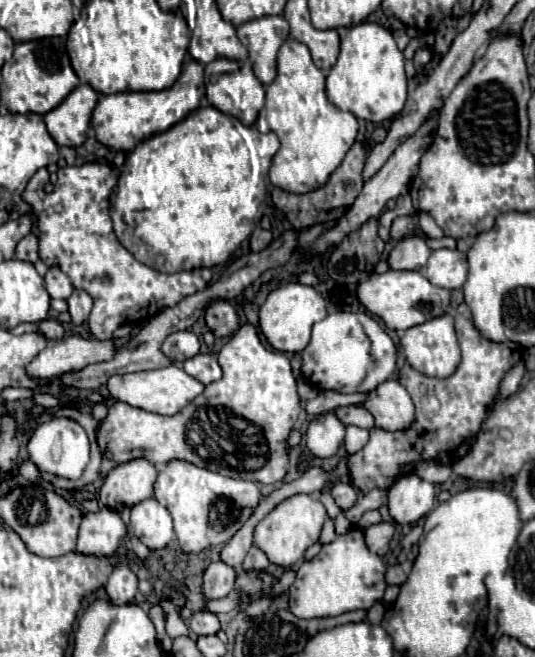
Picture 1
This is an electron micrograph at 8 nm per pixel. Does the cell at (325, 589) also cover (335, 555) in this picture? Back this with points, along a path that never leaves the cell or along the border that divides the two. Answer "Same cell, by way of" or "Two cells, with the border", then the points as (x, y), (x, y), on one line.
Same cell, by way of (334, 572)

